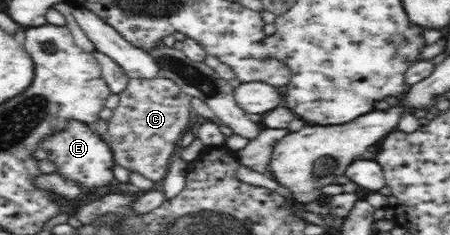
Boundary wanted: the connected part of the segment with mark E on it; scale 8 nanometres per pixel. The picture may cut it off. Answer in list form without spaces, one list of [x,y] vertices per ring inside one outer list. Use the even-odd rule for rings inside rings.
[[[69,120],[64,128],[49,133],[41,141],[41,148],[49,150],[49,160],[59,164],[59,172],[71,180],[77,180],[85,190],[95,190],[107,186],[115,179],[112,166],[115,164],[114,153],[108,142],[101,140],[91,129],[91,125],[81,120]]]

